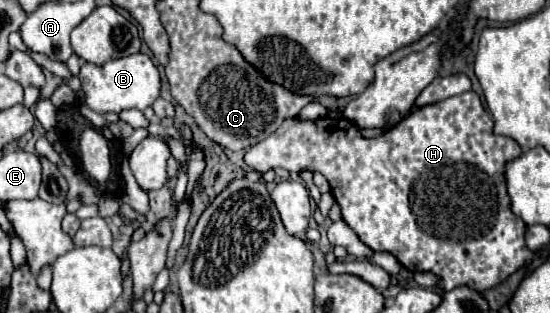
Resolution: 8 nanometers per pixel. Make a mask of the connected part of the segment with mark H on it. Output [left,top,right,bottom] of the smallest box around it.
[245,91,533,293]

